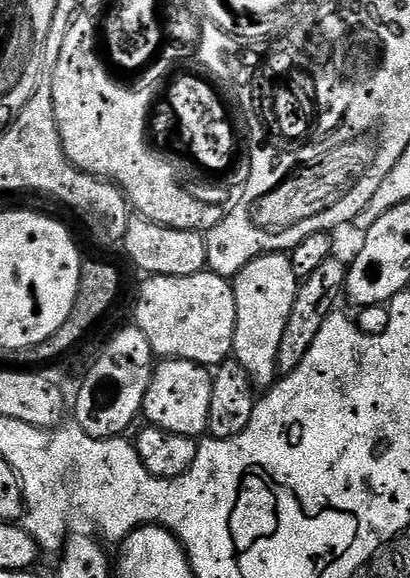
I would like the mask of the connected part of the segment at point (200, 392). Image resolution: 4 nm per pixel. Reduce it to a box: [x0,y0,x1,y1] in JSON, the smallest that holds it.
[143,358,213,439]

